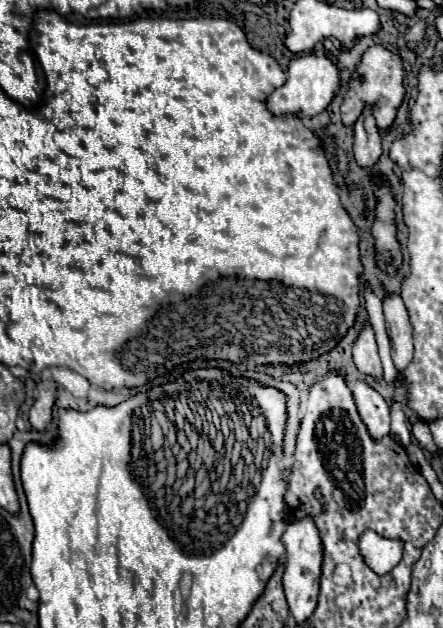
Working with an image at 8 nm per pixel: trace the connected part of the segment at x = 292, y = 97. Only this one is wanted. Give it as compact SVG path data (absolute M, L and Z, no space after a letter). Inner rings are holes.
M323 55L293 57L287 65L285 75L287 75L287 81L267 97L267 109L273 115L295 113L297 117L315 117L321 111L325 111L325 107L333 101L335 91L339 89L339 69Z

